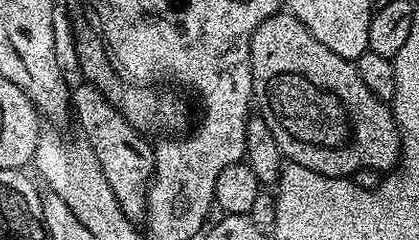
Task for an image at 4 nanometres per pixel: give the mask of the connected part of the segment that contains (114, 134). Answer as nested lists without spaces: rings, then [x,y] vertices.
[[[82,84],[70,91],[69,110],[79,121],[82,141],[97,156],[97,164],[101,164],[101,172],[105,172],[105,180],[109,180],[109,188],[113,188],[113,196],[117,196],[117,204],[121,204],[121,212],[129,221],[138,223],[147,213],[147,183],[155,170],[155,154],[150,141],[140,131],[133,129],[124,116],[97,87]]]

